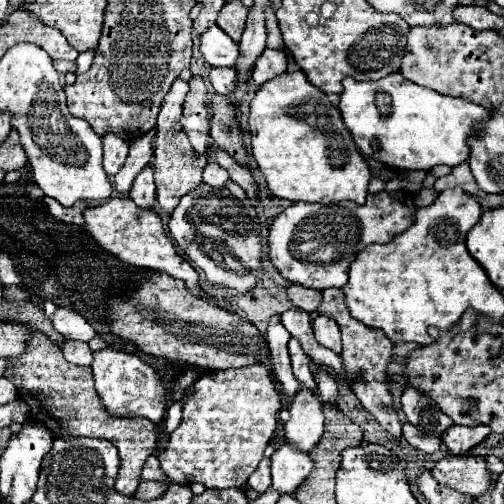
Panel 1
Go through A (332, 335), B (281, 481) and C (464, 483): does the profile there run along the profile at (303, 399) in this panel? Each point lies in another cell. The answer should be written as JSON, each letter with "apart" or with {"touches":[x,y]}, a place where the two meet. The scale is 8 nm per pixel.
{"A":"apart","B":{"touches":[296,446]},"C":"apart"}

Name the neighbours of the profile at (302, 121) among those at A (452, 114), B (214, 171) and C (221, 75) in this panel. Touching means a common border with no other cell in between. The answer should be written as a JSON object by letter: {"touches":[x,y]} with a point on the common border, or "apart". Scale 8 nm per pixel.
{"A":{"touches":[349,132]},"B":"apart","C":"apart"}

